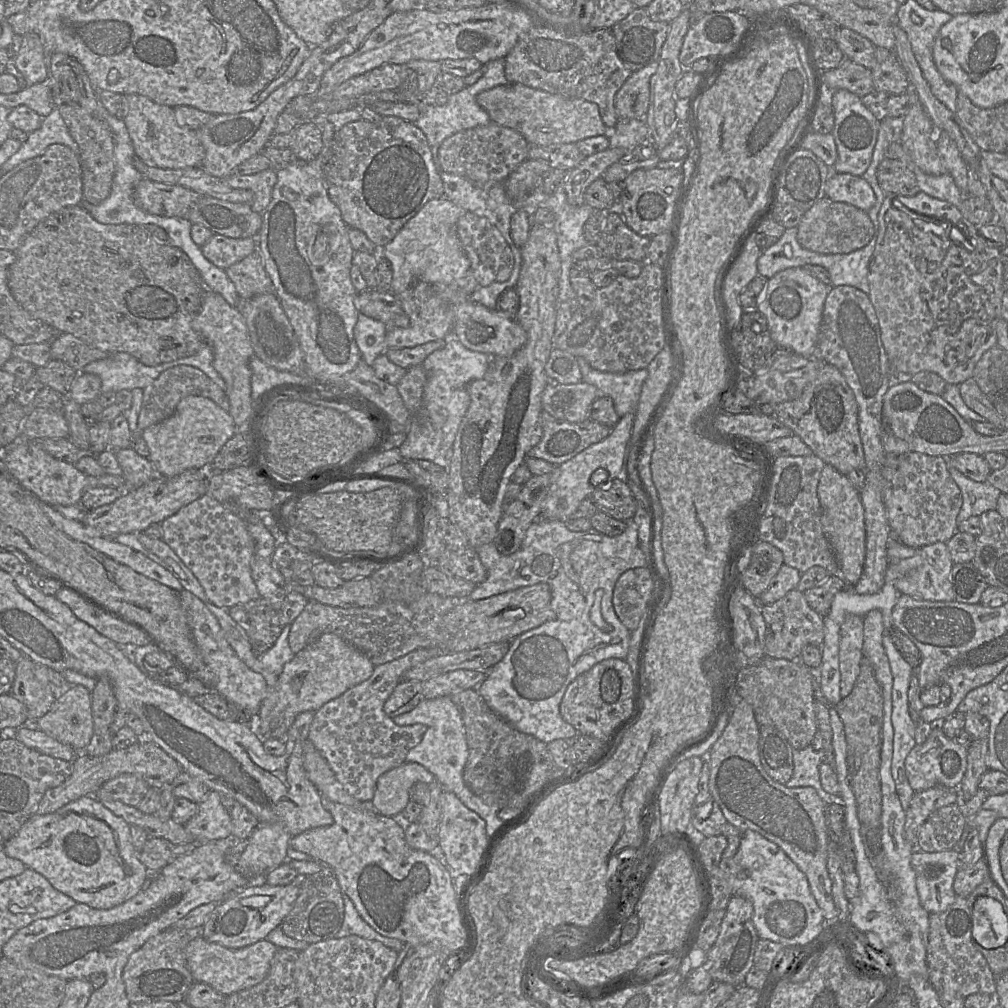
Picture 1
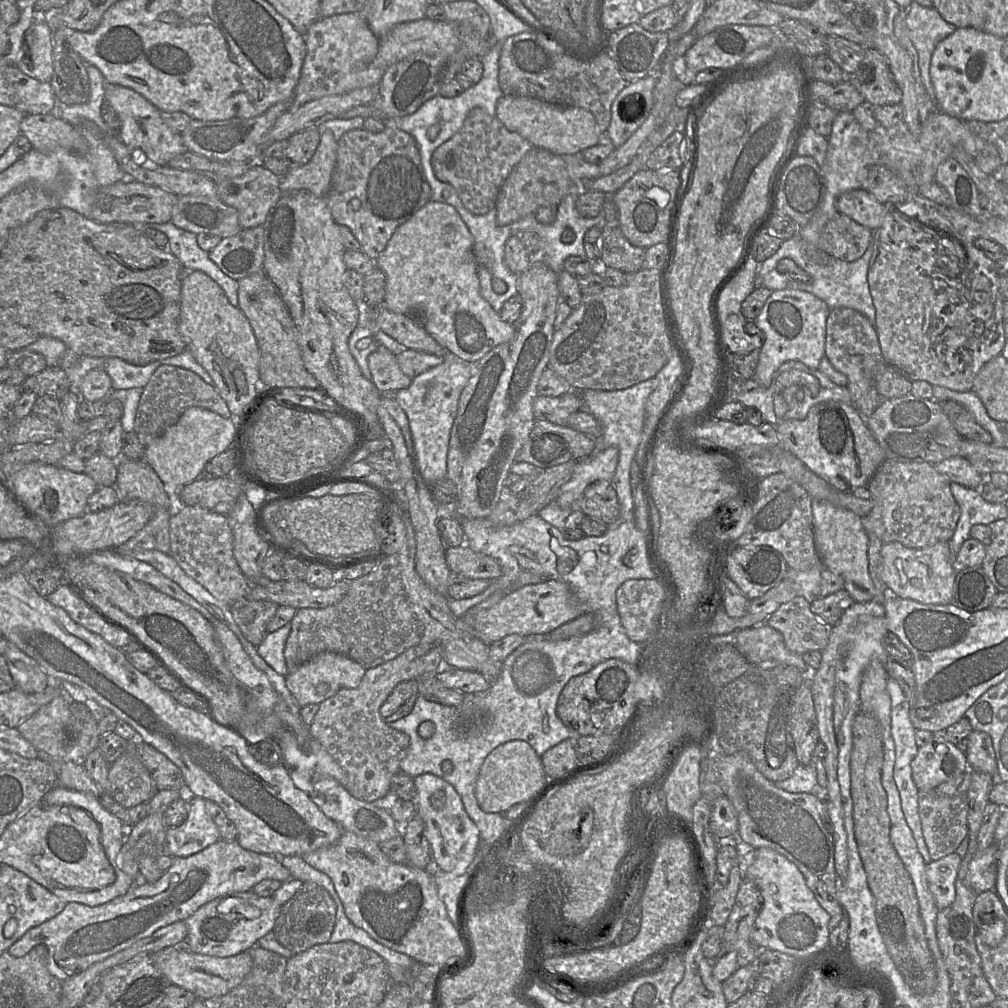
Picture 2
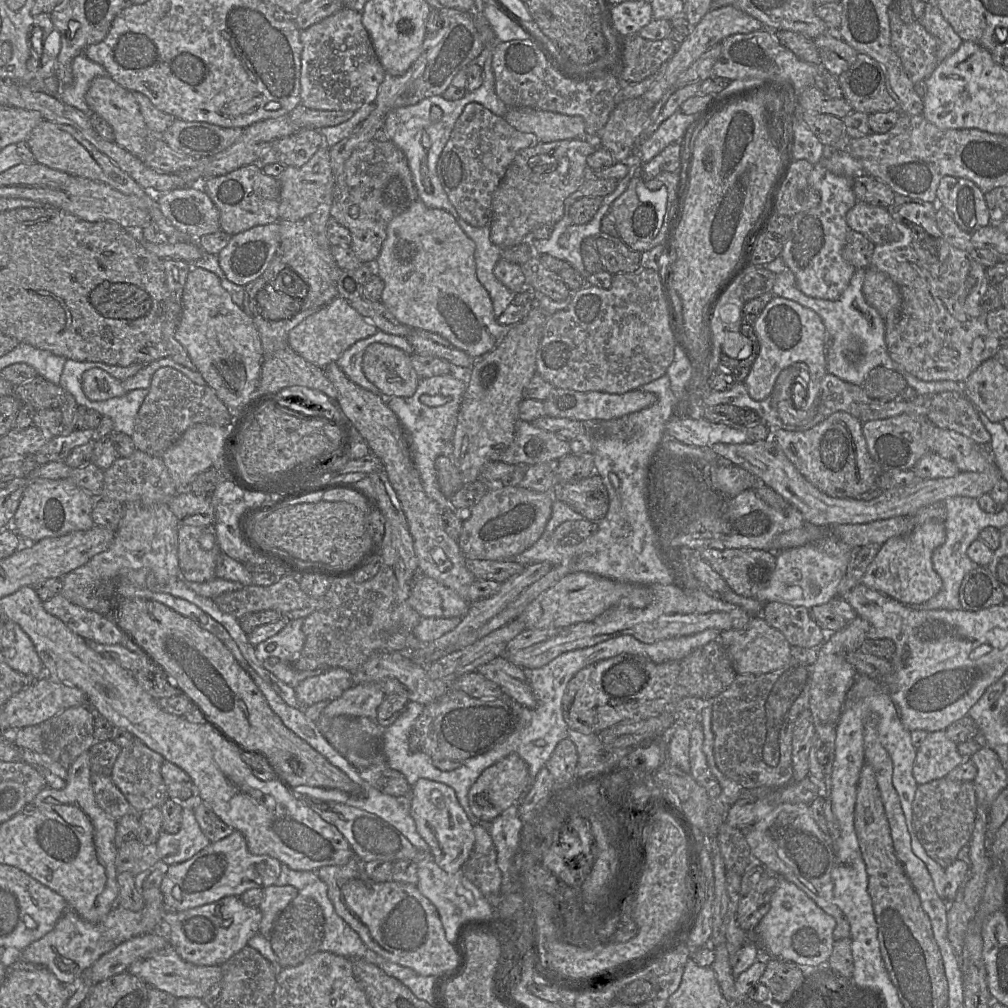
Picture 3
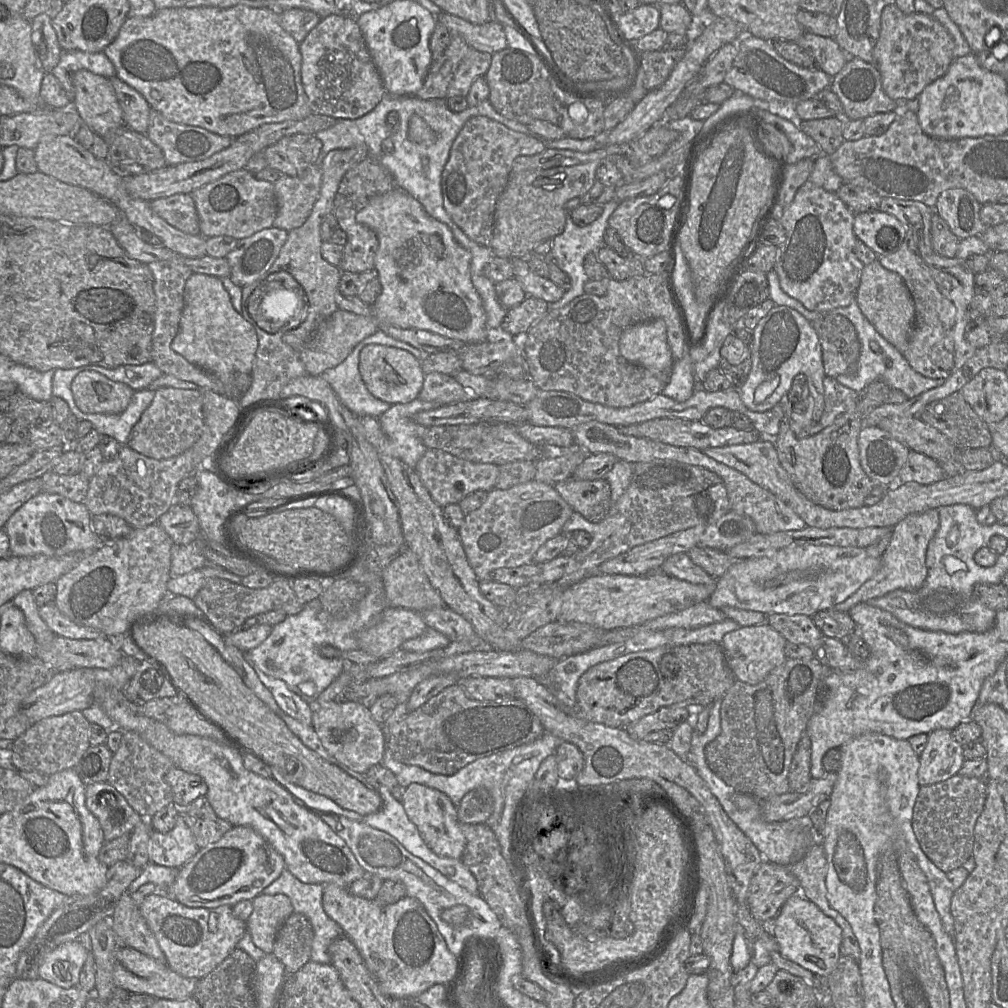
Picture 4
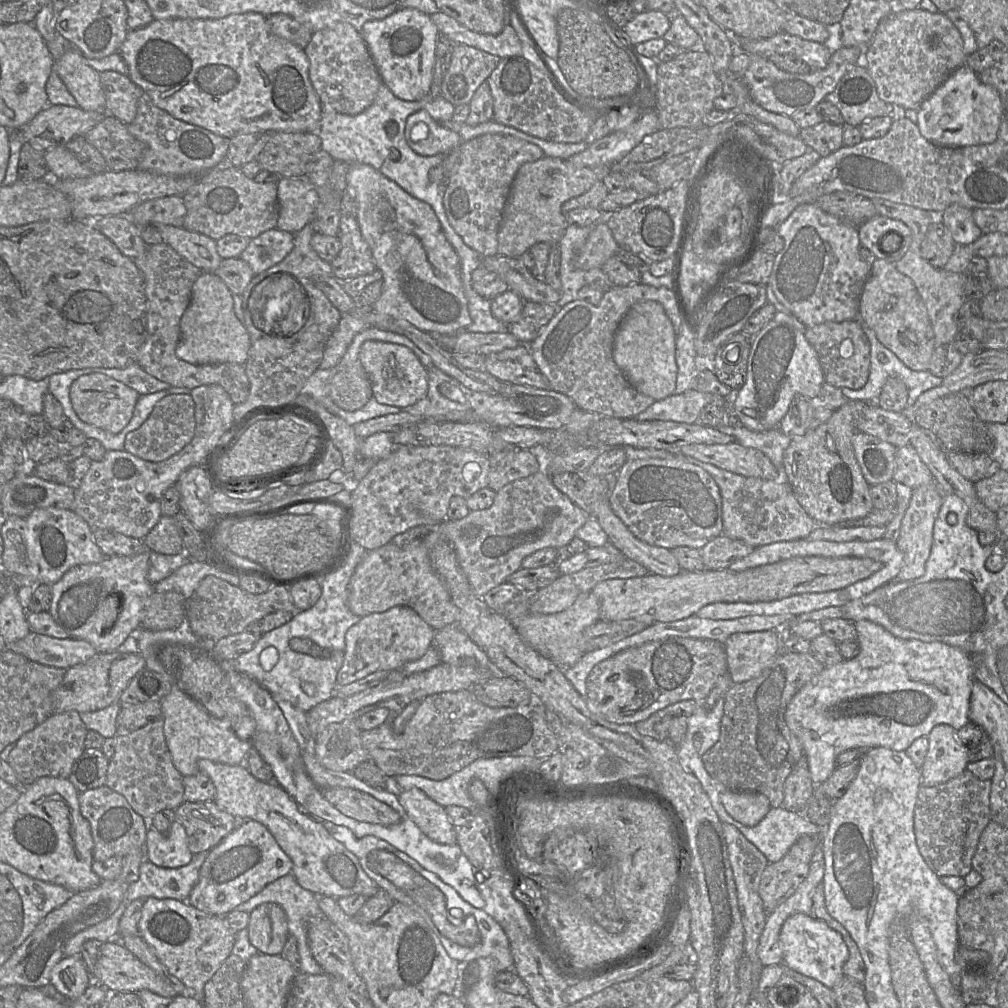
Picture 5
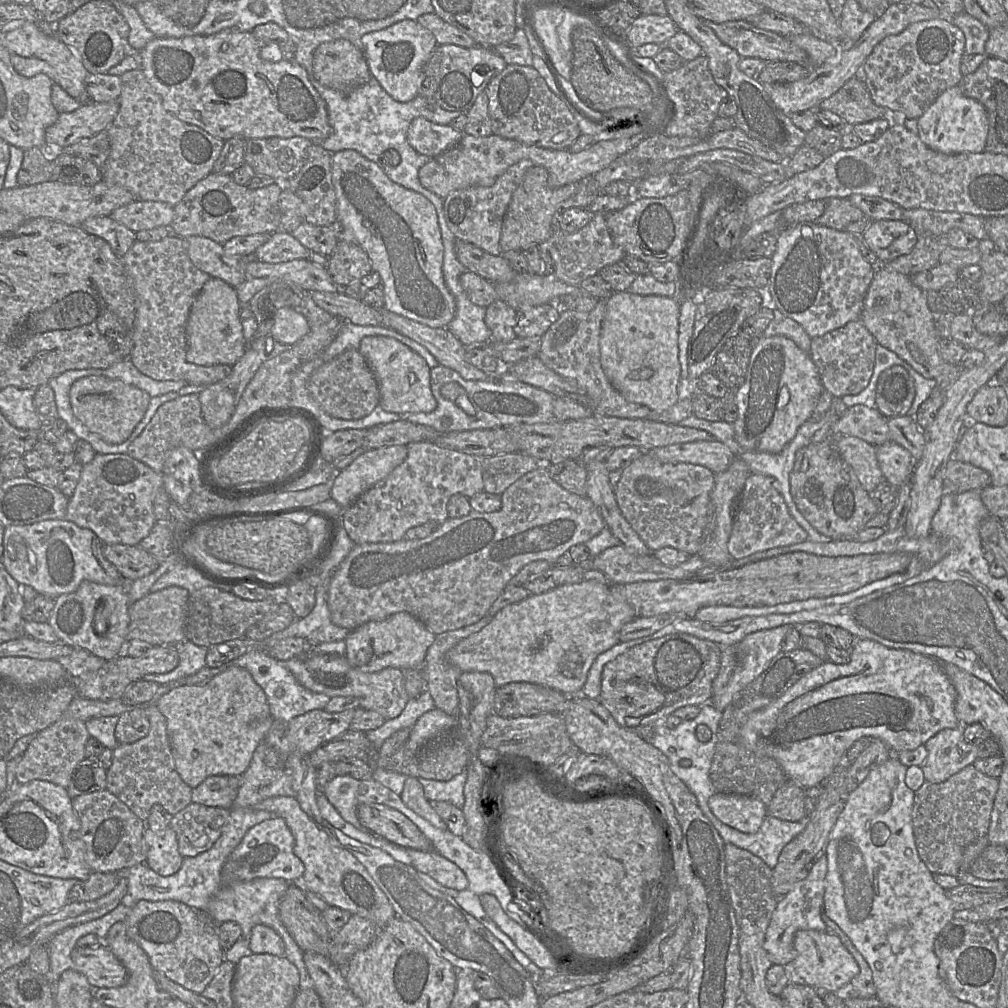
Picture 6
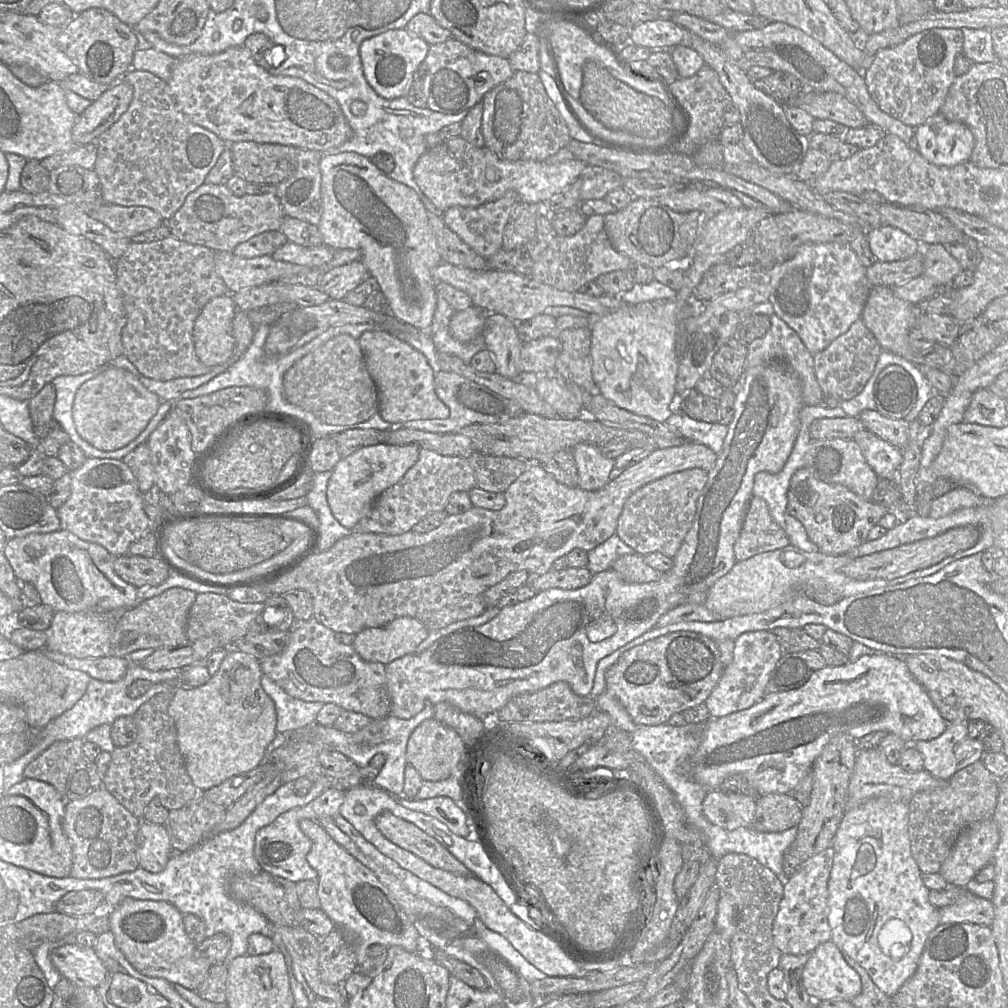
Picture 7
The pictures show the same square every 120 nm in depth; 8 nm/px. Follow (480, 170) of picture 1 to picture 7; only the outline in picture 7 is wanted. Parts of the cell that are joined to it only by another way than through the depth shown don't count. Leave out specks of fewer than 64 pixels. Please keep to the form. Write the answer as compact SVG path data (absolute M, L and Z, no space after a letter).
M508 190L500 199L485 203L478 207L450 207L443 212L442 219L445 225L464 243L477 254L487 259L502 249L505 225L517 201L517 192Z

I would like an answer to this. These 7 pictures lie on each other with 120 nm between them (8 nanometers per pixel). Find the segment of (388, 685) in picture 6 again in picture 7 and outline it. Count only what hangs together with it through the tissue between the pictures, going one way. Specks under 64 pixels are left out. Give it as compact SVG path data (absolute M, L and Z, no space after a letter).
M314 617L297 622L290 631L290 642L280 654L260 660L264 675L272 679L287 694L307 702L334 703L372 719L382 719L390 714L391 699L386 686L386 665L363 660L352 645L345 645L335 638L335 632L318 622Z

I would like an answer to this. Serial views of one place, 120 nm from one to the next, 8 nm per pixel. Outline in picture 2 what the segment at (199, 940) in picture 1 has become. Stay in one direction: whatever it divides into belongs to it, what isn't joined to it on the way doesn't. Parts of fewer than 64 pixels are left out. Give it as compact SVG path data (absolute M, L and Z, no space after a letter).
M186 940L153 954L153 961L172 985L192 992L198 1000L203 1001L223 996L237 987L251 971L253 965L249 951L229 957L209 956L194 952Z

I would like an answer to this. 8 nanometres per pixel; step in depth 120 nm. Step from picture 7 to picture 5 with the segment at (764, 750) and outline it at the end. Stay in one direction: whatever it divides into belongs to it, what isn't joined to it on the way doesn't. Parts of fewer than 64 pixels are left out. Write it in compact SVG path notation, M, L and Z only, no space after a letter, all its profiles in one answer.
M859 620L855 626L859 654L851 660L825 667L794 695L785 711L785 723L803 747L814 785L829 778L837 768L837 756L844 751L880 746L906 751L916 739L928 737L937 725L947 724L957 731L970 721L975 677L974 666L967 653L941 642L898 638L869 620Z

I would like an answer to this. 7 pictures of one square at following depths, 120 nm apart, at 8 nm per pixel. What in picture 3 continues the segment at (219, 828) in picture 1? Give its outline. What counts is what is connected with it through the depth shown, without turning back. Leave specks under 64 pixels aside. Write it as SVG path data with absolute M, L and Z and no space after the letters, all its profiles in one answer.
M189 803L184 804L180 829L173 834L162 830L156 845L159 859L170 866L191 859L211 843L196 820L193 803Z

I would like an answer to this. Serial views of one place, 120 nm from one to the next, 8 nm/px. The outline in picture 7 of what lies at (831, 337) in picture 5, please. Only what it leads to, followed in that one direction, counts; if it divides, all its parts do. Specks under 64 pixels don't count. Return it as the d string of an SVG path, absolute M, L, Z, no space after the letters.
M857 319L844 334L813 356L815 376L823 395L840 402L858 395L871 377L882 350L863 319Z

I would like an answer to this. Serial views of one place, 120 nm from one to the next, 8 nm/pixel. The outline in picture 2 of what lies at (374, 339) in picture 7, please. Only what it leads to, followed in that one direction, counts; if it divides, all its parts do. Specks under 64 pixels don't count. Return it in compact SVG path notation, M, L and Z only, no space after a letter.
M378 345L368 356L368 366L372 382L382 394L408 388L412 382L412 378L401 370L396 355L384 345Z

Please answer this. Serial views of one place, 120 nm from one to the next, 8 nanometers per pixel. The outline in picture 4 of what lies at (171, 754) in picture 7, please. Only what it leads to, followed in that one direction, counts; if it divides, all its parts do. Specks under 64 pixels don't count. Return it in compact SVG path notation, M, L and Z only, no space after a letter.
M123 731L119 748L110 763L107 782L124 796L141 817L152 817L174 801L172 788L165 780L166 773L173 766L167 756L151 746L139 733Z

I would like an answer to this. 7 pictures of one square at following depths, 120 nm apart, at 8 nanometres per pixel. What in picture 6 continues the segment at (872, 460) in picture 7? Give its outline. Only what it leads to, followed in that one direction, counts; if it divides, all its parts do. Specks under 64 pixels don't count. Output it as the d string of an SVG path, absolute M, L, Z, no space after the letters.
M892 441L877 445L876 457L885 480L897 487L911 481L916 461L901 445Z

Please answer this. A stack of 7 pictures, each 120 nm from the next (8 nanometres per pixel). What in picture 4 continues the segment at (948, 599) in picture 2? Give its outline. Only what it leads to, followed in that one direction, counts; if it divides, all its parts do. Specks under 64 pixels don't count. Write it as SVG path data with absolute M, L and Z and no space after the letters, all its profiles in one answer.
M929 509L923 513L911 514L896 524L892 529L889 546L881 556L880 568L854 594L844 602L835 605L833 609L848 613L853 606L868 602L873 598L882 597L894 590L914 591L919 589L928 573L926 566L927 548L938 530L939 524L938 509Z

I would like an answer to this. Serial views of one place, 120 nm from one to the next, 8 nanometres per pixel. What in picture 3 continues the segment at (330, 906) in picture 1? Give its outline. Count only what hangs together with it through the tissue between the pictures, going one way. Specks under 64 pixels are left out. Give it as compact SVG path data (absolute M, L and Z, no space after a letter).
M298 894L277 917L270 936L278 967L295 967L320 950L324 937L325 918L319 904L312 898Z

